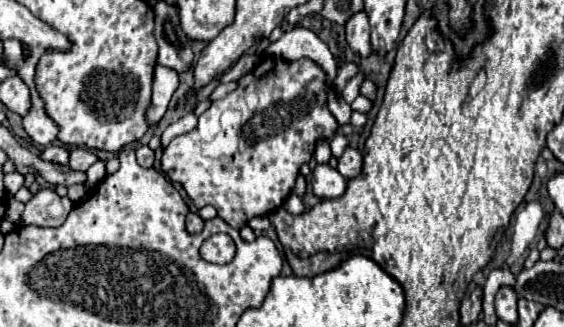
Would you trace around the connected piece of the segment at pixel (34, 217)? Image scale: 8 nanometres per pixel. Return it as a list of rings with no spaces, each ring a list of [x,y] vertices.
[[[51,189],[37,191],[29,203],[25,203],[25,225],[37,225],[37,227],[59,227],[69,211],[73,209],[73,203],[67,197],[59,197]]]

